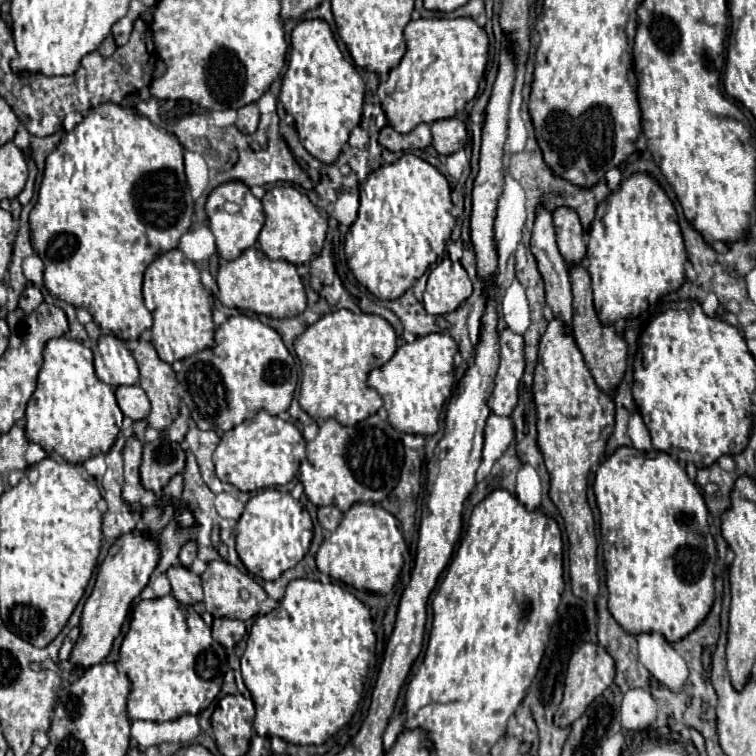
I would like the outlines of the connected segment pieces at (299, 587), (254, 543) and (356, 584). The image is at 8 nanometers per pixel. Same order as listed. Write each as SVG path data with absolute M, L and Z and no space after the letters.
M292 580L280 606L258 616L248 634L246 650L240 658L242 678L252 694L255 706L253 729L258 736L278 736L290 744L324 744L354 716L370 658L374 656L376 634L372 630L370 610L340 584L322 584L318 580Z
M276 488L260 490L252 496L236 524L236 552L250 574L262 580L276 580L282 572L294 568L310 548L312 518L308 510L290 496Z
M352 504L340 526L322 542L316 554L316 566L332 580L340 580L356 590L388 594L402 570L402 530L400 522L380 504Z

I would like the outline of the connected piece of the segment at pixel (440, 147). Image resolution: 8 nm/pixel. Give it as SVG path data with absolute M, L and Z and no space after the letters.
M446 118L446 120L436 120L430 124L432 130L432 146L436 148L438 154L452 154L466 144L466 126L458 118Z

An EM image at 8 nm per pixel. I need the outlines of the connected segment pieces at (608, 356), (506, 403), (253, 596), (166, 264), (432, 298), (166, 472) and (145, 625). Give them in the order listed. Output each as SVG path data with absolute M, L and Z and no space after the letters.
M576 264L576 266L570 266L570 284L572 284L572 294L574 294L574 302L572 302L572 308L574 308L574 318L572 318L572 334L574 334L574 340L578 344L578 348L582 350L584 354L584 360L586 360L586 366L590 368L596 384L602 388L602 390L614 390L622 376L624 376L624 370L626 370L626 340L622 336L622 332L614 326L614 324L602 324L596 310L594 310L594 304L592 304L592 286L590 286L590 274L588 270L584 268L584 264Z
M502 330L500 338L500 368L494 380L494 392L488 406L498 416L510 416L518 402L518 386L524 372L524 338L512 330Z
M214 560L208 564L208 568L204 570L202 578L202 586L204 586L204 604L206 610L214 616L214 618L238 618L238 620L248 620L252 616L258 614L260 606L258 602L266 598L264 588L254 582L248 574L242 574L236 566L224 562L224 560Z
M178 248L160 254L144 274L144 300L152 312L152 344L158 356L172 364L214 346L212 296L200 282L200 272Z
M444 258L428 276L424 308L428 314L454 312L472 294L472 282L460 262Z
M160 438L156 442L144 444L140 480L148 492L158 494L174 474L184 470L184 450L178 442Z
M172 594L164 596L164 598L154 598L154 600L140 600L134 610L132 610L132 620L130 620L130 630L128 634L124 636L122 640L122 646L120 646L120 660L118 660L118 666L128 674L130 682L132 682L132 692L128 696L128 716L132 720L158 720L158 722L166 722L166 720L176 720L178 716L184 716L184 714L200 714L208 708L208 704L216 698L216 694L220 692L222 688L222 682L224 682L224 674L228 670L228 660L226 660L226 652L222 648L222 644L218 644L212 634L210 634L210 626L200 618L200 614L190 606L190 604L180 604L176 602L176 598Z

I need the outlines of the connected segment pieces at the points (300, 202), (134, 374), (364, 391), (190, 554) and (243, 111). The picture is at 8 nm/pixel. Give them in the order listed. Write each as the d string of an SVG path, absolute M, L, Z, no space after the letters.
M276 186L264 194L262 206L266 224L258 236L258 244L268 258L286 260L292 264L308 264L320 254L328 230L328 220L318 212L306 194L298 192L292 186Z
M112 334L98 338L98 352L94 356L94 366L96 376L114 388L122 384L138 384L140 380L132 352Z
M336 310L324 314L308 326L296 340L294 350L302 364L300 408L314 420L336 418L342 426L354 426L372 416L382 406L382 398L366 380L370 370L380 368L396 352L396 332L388 320L378 314Z
M188 540L182 550L180 550L180 562L186 564L186 566L192 566L192 560L196 558L196 552L198 552L198 546L194 540Z
M248 104L248 106L242 106L238 110L238 120L236 120L236 128L244 134L254 134L256 128L258 128L258 122L260 122L260 112L258 112L258 106L256 104Z

